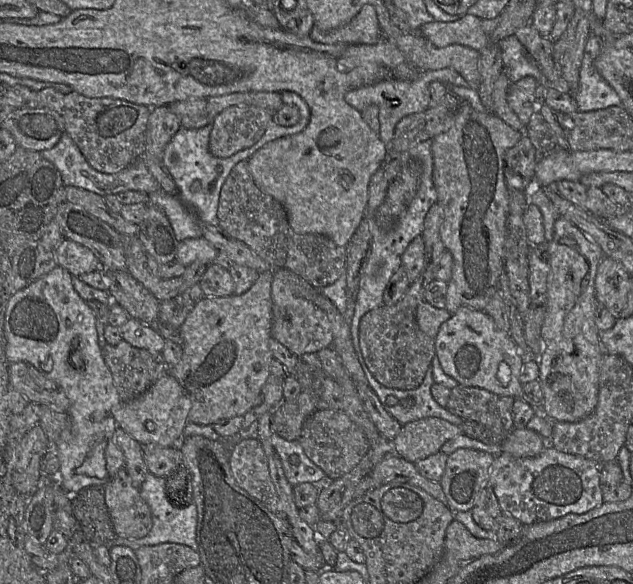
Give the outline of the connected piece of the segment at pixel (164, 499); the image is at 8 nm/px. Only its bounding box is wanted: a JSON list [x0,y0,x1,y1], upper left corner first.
[109,473,198,552]

